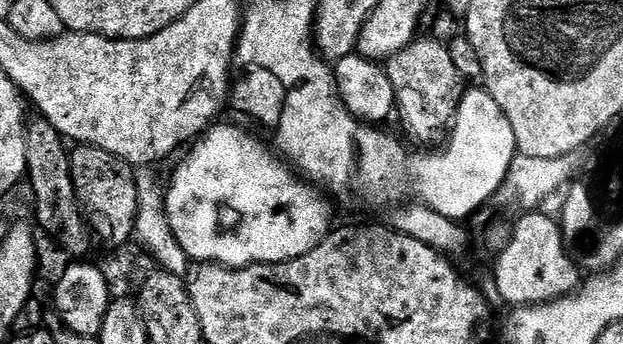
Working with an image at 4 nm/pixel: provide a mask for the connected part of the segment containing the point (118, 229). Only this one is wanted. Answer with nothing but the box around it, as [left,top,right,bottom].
[70,144,140,250]

